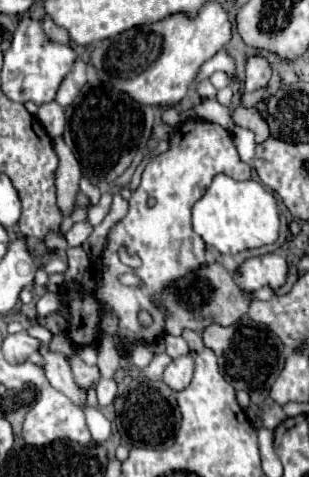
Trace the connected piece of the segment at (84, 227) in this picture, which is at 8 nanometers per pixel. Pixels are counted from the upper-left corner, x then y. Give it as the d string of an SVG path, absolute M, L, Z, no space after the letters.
M86 221L75 223L69 232L65 235L66 241L69 246L81 246L81 245L72 245L71 240L83 240L82 237L88 236L88 232L92 231L92 226L87 224Z

